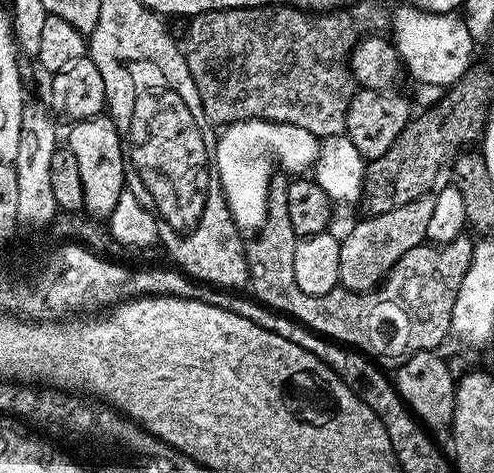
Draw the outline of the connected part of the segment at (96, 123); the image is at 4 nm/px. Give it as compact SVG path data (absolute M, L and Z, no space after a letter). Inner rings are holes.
M106 113L96 118L81 120L70 127L65 144L77 159L77 168L81 175L81 192L83 193L83 210L92 219L110 219L117 200L125 193L125 160L121 152L121 140L115 122Z

